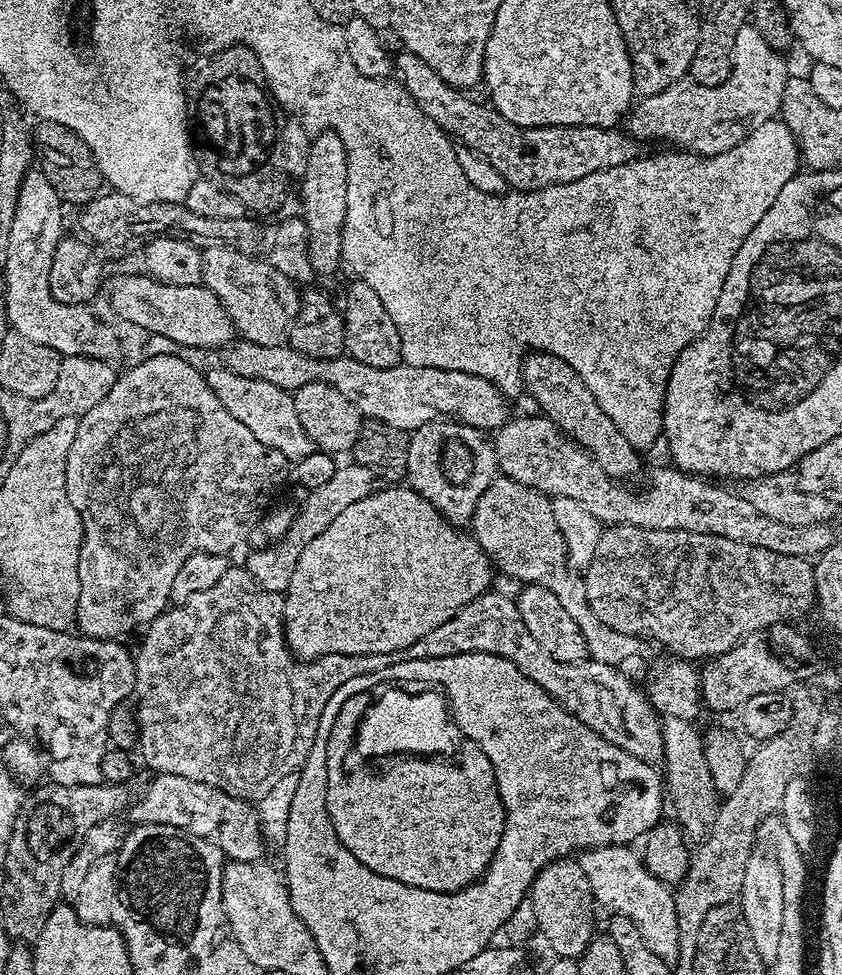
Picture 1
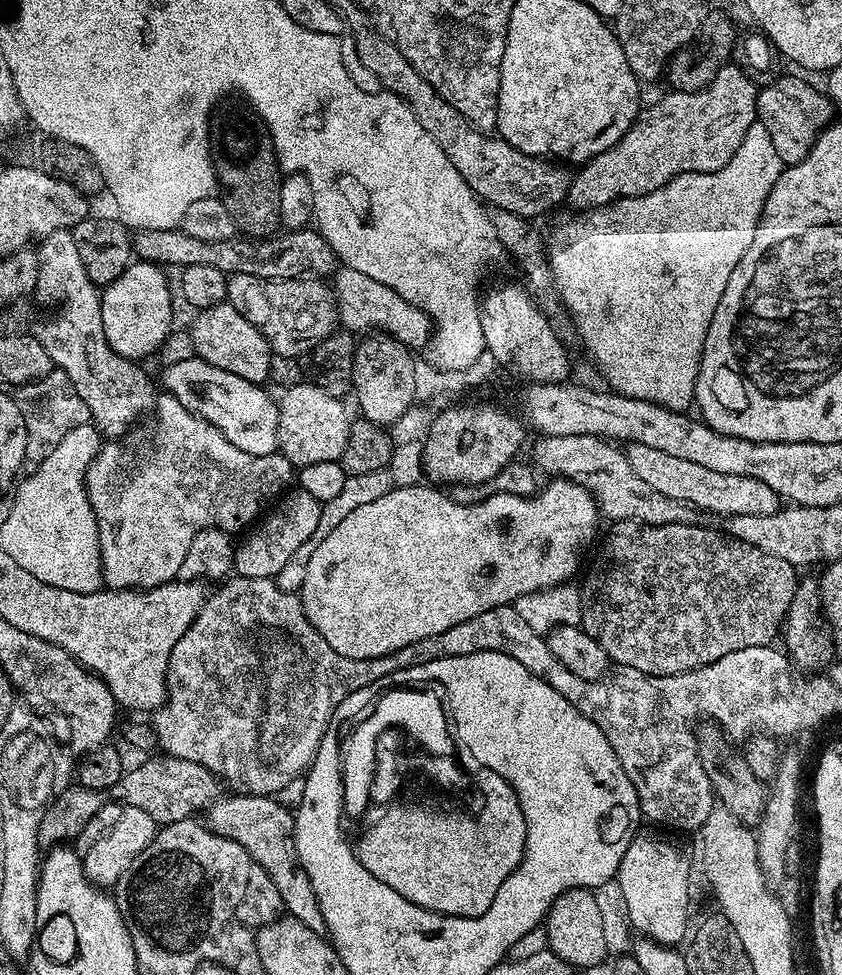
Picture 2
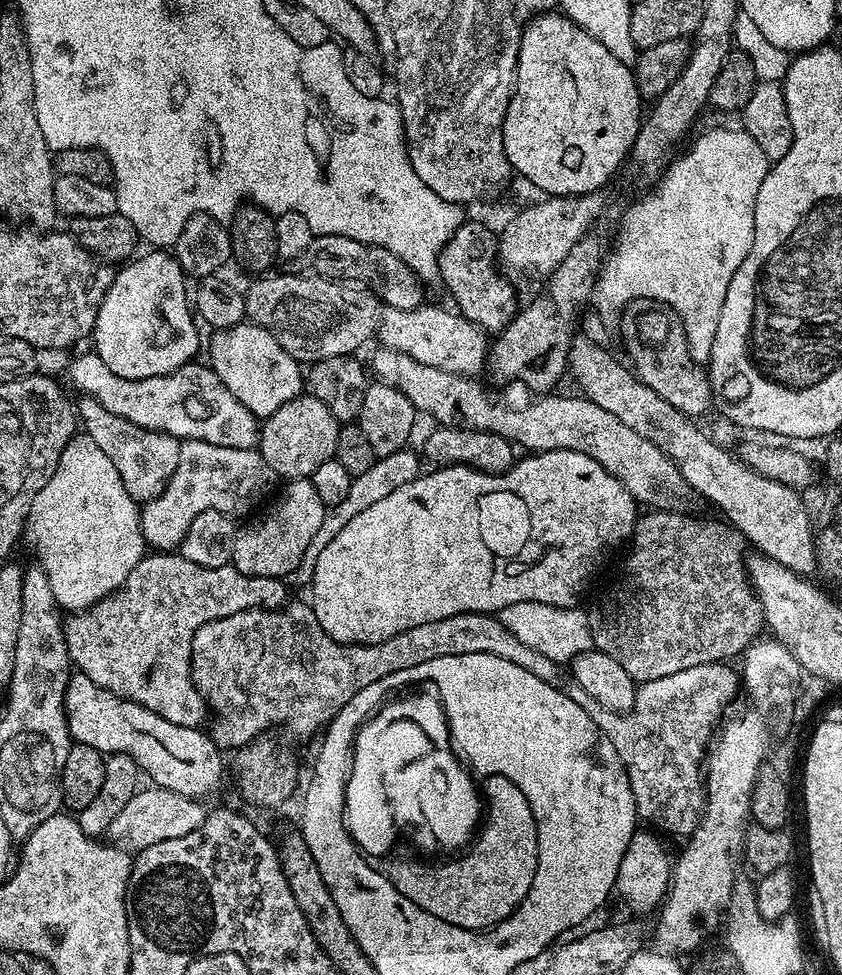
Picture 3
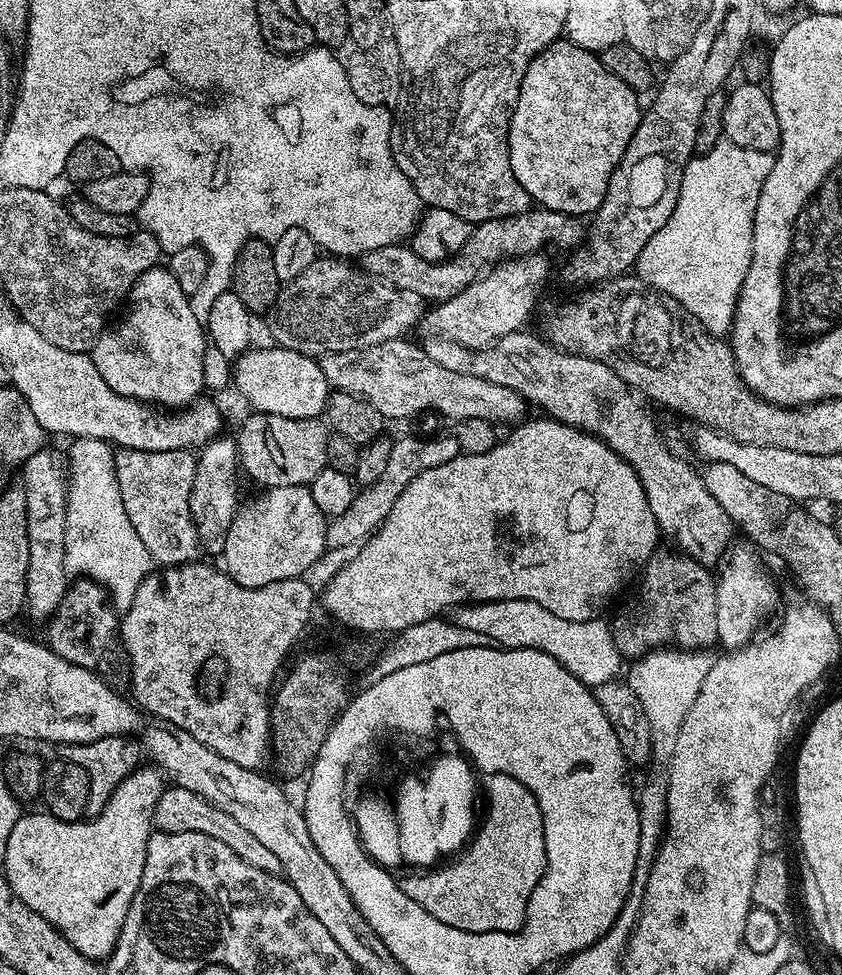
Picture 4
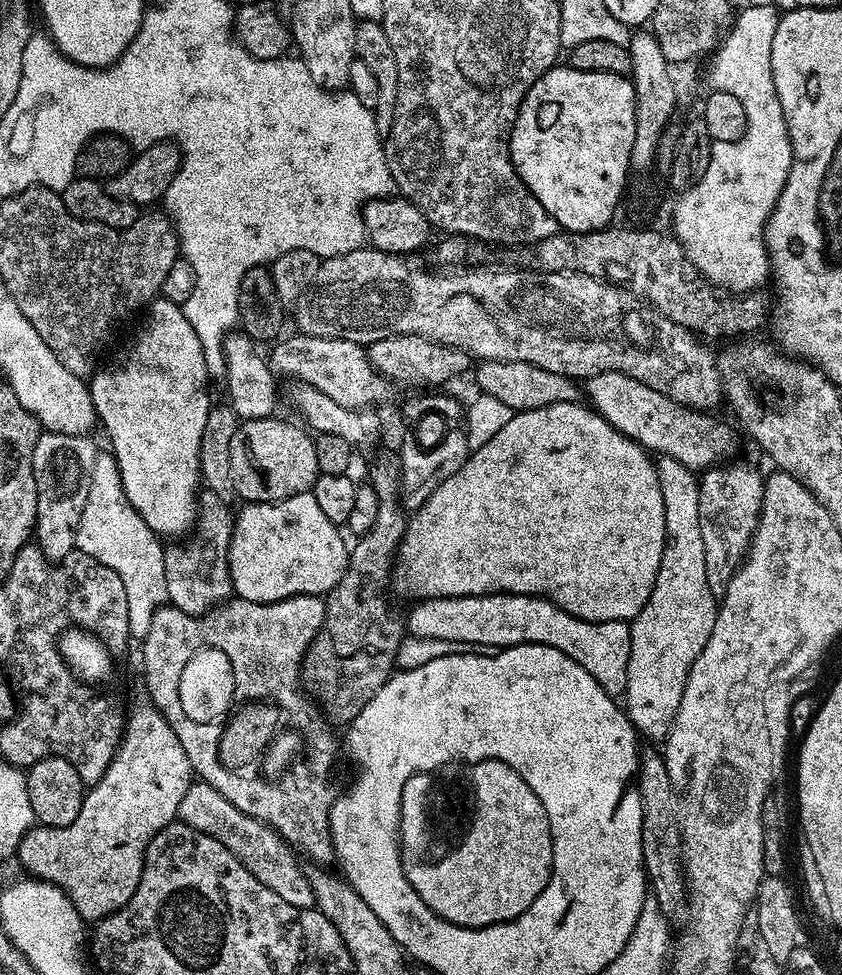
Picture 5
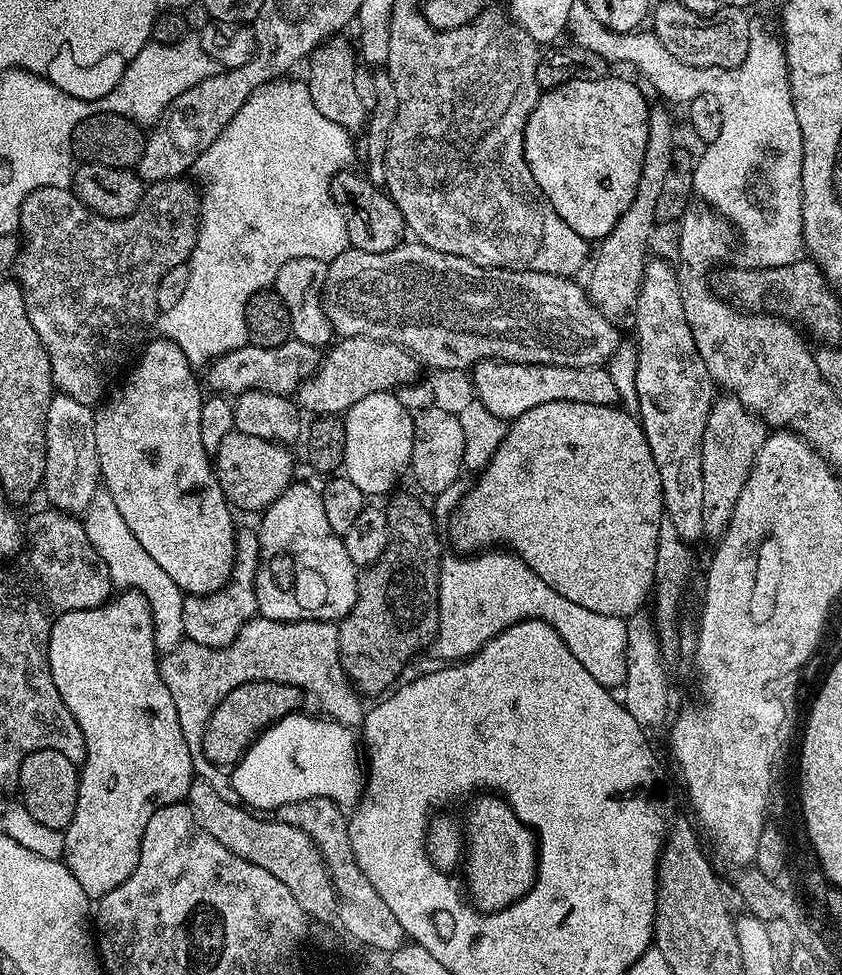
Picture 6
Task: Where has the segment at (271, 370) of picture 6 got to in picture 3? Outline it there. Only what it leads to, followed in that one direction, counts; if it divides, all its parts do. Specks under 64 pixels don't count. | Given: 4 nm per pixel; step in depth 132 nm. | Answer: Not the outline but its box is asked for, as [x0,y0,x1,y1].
[370,346,685,506]

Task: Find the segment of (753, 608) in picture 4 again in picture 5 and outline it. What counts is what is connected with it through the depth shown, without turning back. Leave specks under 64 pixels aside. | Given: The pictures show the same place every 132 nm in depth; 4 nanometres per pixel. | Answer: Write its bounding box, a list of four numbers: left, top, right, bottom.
[698,462,765,598]

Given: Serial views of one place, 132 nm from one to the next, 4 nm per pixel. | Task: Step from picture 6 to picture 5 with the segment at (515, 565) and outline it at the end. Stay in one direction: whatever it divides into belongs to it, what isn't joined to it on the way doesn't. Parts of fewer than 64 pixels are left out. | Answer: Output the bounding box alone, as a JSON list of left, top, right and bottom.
[406,592,631,698]

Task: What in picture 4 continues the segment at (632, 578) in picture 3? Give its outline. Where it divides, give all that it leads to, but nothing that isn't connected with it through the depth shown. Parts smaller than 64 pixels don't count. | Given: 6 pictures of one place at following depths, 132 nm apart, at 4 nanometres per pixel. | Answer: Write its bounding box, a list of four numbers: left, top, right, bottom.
[610,551,718,658]

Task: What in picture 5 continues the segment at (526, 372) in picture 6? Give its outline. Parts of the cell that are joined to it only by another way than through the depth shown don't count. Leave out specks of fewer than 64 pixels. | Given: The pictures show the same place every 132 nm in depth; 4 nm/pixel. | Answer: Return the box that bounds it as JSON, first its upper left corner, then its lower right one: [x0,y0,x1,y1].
[582,372,736,470]

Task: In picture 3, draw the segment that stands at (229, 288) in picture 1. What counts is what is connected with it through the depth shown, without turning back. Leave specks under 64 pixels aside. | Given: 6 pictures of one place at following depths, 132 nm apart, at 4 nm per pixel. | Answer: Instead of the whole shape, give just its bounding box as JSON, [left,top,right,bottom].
[243,274,382,362]

